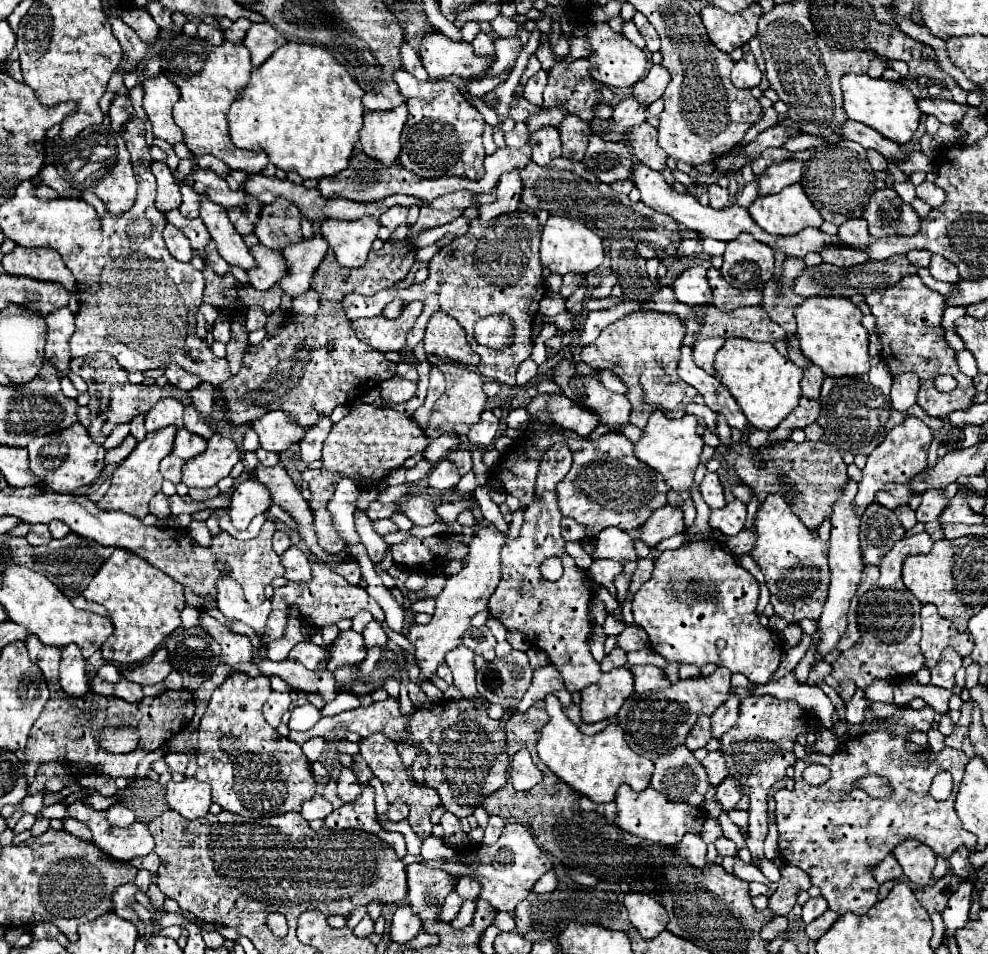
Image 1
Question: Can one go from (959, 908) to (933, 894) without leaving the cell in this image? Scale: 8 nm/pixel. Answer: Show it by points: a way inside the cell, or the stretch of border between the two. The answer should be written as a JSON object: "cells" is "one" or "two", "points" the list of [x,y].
{"cells":"two","points":[[940,912],[940,910],[943,910],[947,906],[949,897]]}

